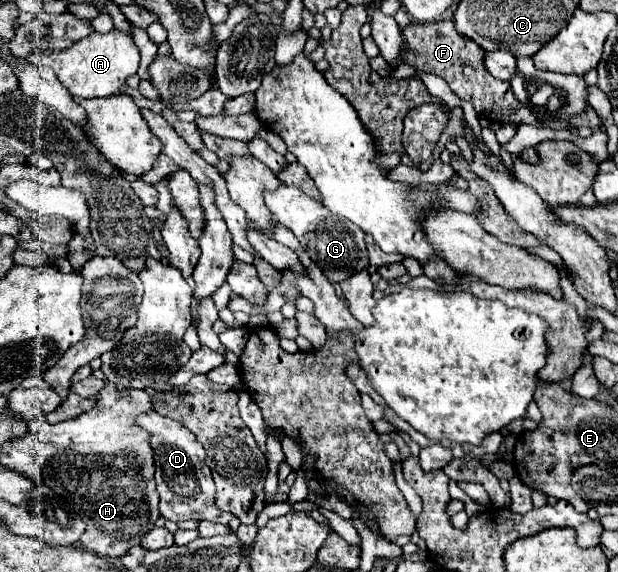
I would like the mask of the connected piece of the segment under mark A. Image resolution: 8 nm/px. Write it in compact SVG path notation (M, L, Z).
M112 30L108 34L96 34L82 38L80 42L72 44L70 48L62 52L40 52L34 50L34 54L28 54L26 58L18 60L20 66L32 64L32 66L44 66L52 68L58 76L58 80L70 90L76 98L98 98L98 96L112 96L118 92L120 86L126 84L126 78L136 74L140 64L140 54L136 44L132 42L130 34L124 34L120 30Z

